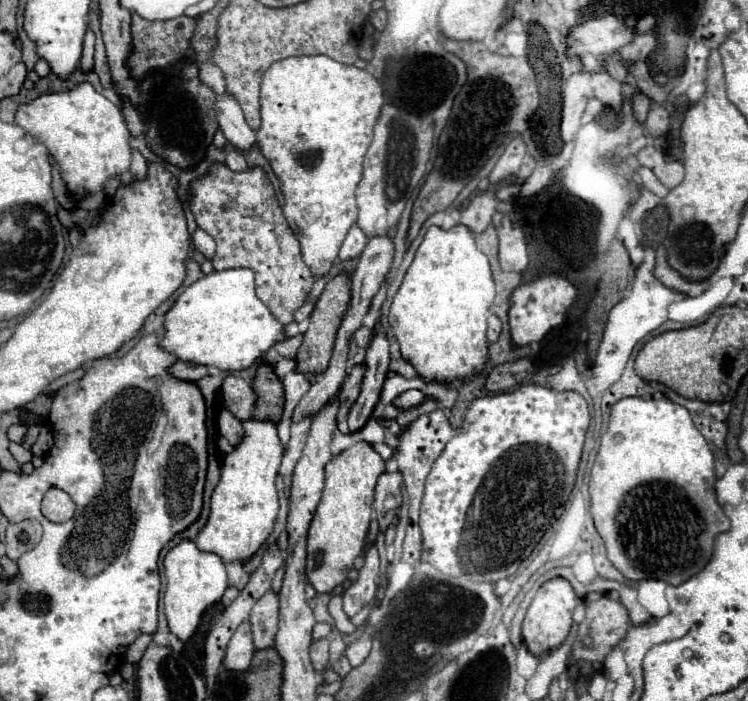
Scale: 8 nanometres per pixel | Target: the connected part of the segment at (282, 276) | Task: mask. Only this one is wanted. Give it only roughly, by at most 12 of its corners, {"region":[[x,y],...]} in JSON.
{"region":[[214,162],[188,206],[214,270],[254,270],[282,324],[314,276],[260,166]]}

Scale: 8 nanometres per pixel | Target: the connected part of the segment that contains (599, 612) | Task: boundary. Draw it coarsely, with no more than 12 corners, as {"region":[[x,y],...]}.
{"region":[[620,600],[586,602],[570,664],[594,672],[630,628]]}

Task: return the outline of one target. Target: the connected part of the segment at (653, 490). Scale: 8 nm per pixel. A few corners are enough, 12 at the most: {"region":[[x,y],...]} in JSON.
{"region":[[668,398],[618,400],[592,516],[630,580],[680,584],[730,528]]}

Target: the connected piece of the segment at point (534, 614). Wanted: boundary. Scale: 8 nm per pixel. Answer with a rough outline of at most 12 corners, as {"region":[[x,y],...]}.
{"region":[[556,576],[540,586],[522,624],[534,656],[564,642],[578,596]]}

